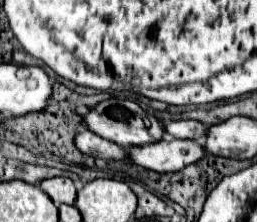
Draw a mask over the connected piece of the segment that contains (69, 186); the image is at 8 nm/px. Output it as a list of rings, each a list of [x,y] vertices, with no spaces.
[[[51,177],[41,183],[41,189],[53,199],[53,203],[59,205],[75,205],[75,185],[69,177]]]

